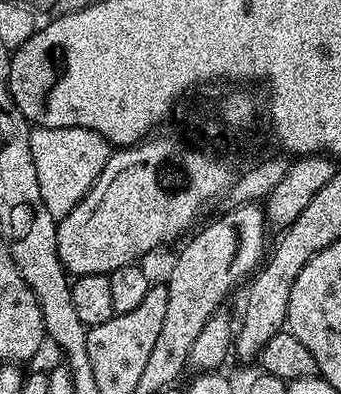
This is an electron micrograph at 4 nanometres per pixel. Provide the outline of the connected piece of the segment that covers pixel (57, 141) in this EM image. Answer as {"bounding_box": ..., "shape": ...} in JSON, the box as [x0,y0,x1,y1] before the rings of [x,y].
{"bounding_box":[30,128,112,218],"shape":[[[39,128],[30,129],[30,145],[36,162],[36,178],[44,194],[48,210],[56,218],[66,216],[88,194],[88,190],[100,178],[108,162],[112,145],[100,134],[87,128]]]}

